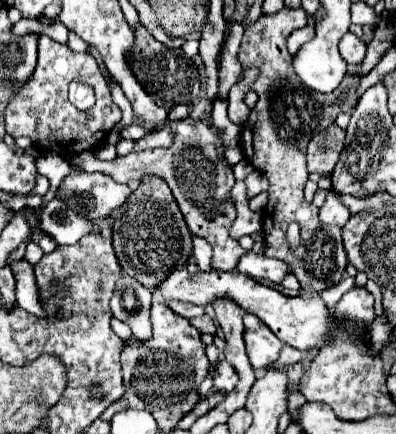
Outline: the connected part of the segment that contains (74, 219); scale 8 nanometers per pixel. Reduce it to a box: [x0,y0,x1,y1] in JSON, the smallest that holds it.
[41,199,99,245]

